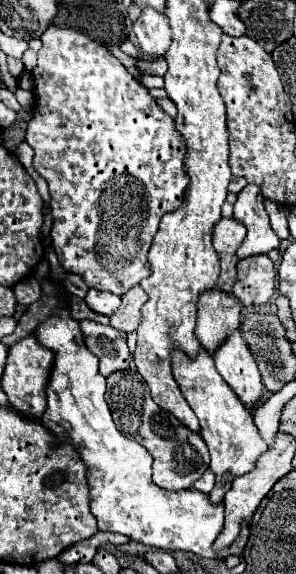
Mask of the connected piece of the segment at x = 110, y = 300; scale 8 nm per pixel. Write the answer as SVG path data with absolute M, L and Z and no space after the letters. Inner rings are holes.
M91 288L91 290L87 292L87 296L85 296L85 302L87 302L87 306L89 306L93 312L111 316L111 314L121 306L121 296Z

